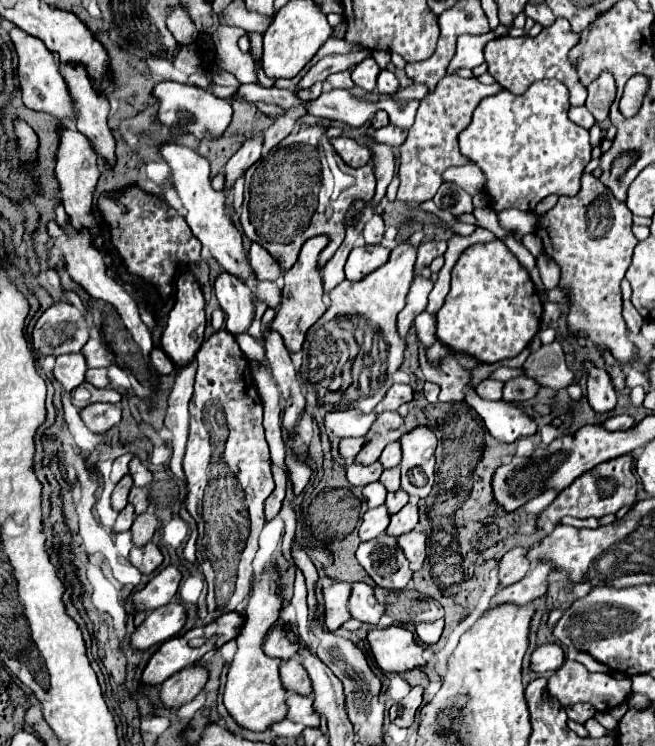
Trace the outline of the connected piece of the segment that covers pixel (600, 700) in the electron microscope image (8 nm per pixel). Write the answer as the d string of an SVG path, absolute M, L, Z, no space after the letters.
M565 660L565 664L559 670L555 670L553 676L549 678L549 692L563 704L563 708L579 702L589 702L597 712L609 712L615 706L629 700L631 680L617 680L611 674L591 674L583 664Z

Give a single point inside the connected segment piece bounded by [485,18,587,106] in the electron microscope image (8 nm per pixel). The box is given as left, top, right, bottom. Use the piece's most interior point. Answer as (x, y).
(515, 63)

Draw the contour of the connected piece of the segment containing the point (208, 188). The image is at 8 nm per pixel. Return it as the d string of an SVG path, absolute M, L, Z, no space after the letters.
M169 142L169 144L161 146L161 156L171 166L173 186L175 186L183 206L187 208L187 224L193 230L193 234L199 238L199 242L205 248L209 248L209 252L213 254L213 258L219 262L219 266L225 272L237 276L243 282L255 280L257 276L255 276L255 272L249 264L249 256L243 248L243 236L241 236L241 232L237 230L235 222L231 220L231 216L227 212L225 192L213 190L213 186L209 182L209 162L207 162L207 158L203 158L195 150L187 148L187 146L179 146L175 142Z

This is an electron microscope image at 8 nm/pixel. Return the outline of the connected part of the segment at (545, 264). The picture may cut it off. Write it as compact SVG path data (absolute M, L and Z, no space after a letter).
M541 254L541 256L537 258L537 266L539 266L539 270L541 270L541 280L543 280L543 284L545 284L545 290L555 288L555 286L559 284L559 276L561 276L559 266L557 266L555 262L549 262L547 254Z

